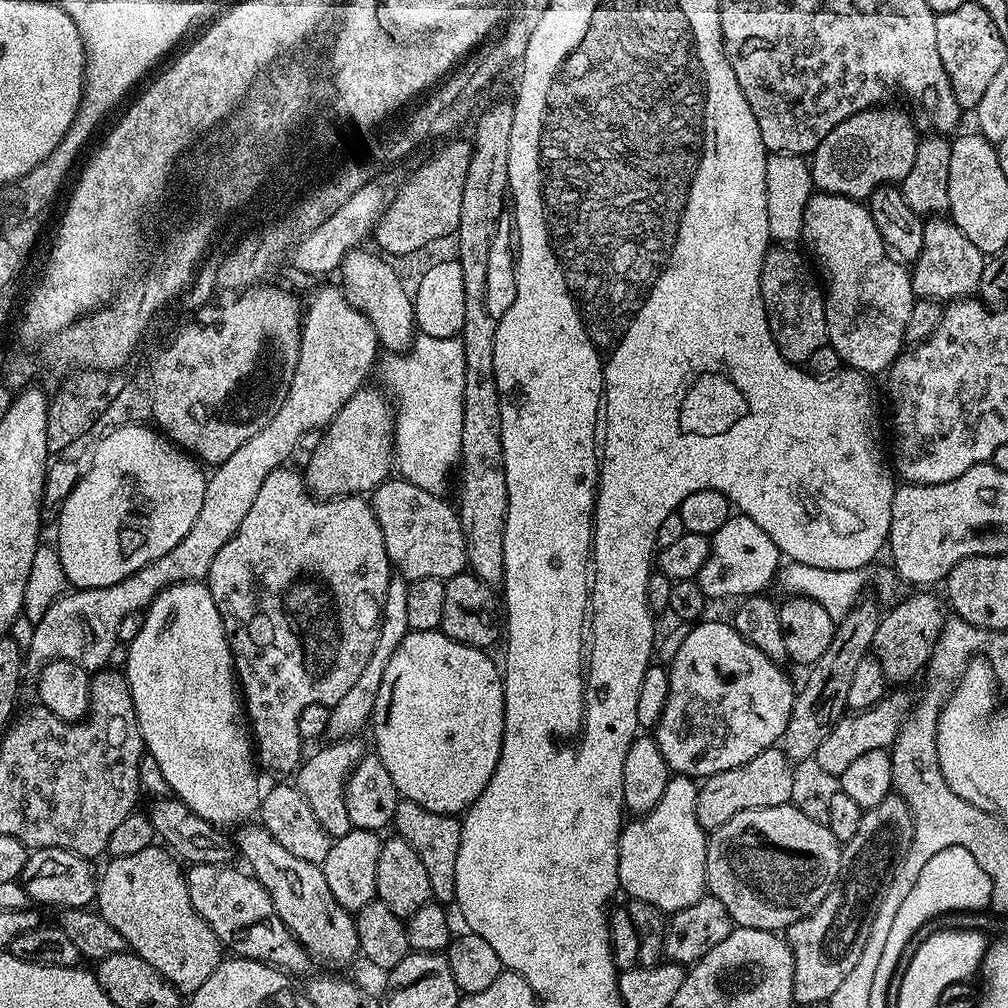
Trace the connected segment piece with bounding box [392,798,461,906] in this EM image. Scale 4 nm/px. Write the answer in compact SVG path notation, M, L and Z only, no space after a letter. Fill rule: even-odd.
M400 798L396 802L392 824L401 838L414 846L414 854L418 854L422 867L426 869L426 878L430 878L433 897L445 906L451 905L456 898L454 862L458 862L461 821L456 816L434 814L434 810L418 806L418 802Z

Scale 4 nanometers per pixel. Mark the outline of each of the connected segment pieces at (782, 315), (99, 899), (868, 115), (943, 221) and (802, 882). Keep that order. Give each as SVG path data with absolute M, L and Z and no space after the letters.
M772 246L764 255L760 289L764 299L766 318L770 334L782 354L792 364L803 365L822 345L828 343L825 304L825 289L816 285L814 277L808 273L802 257L792 246Z
M151 846L129 856L117 856L108 860L104 873L101 871L96 886L95 907L102 918L124 936L124 943L131 951L137 952L143 960L150 962L162 978L166 978L181 994L191 994L214 974L222 959L222 945L214 930L198 914L190 902L188 878L181 861L167 847Z
M873 106L854 114L838 122L838 126L822 138L810 156L812 183L819 191L864 202L875 188L884 184L899 185L906 174L910 174L918 143L917 121L900 108L884 107Z
M928 218L924 220L922 254L911 265L913 294L922 300L951 302L972 298L979 293L982 270L986 263L986 253L978 250L962 230L948 218Z
M795 803L742 810L742 814L734 814L730 822L711 829L706 850L706 888L726 906L733 925L779 933L803 916L809 916L822 898L830 894L840 873L841 847L827 824L806 818Z

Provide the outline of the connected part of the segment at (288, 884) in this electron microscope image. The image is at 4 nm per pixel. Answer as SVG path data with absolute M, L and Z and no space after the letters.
M248 822L237 827L234 844L239 855L241 852L249 864L247 867L251 875L256 877L266 894L270 894L270 902L274 902L278 919L292 931L296 941L305 948L313 961L348 964L352 959L357 959L360 943L353 913L338 906L334 894L330 894L330 886L326 886L326 874L321 865L290 854L290 850L281 846L259 822Z

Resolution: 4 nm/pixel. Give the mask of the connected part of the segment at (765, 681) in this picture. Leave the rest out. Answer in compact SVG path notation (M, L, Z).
M701 619L693 623L692 628L684 636L684 641L676 648L676 653L672 656L672 664L668 668L670 678L670 694L666 698L666 706L662 710L662 718L656 724L654 735L658 742L658 750L662 750L662 758L667 762L669 769L673 773L690 776L693 778L707 778L714 774L722 774L722 770L730 770L734 766L742 766L742 762L750 762L750 758L758 758L767 748L773 747L783 737L786 730L786 722L790 718L792 701L794 699L794 687L788 681L786 673L780 669L781 665L775 660L771 660L762 650L758 650L742 634L738 634L731 623L720 620Z

